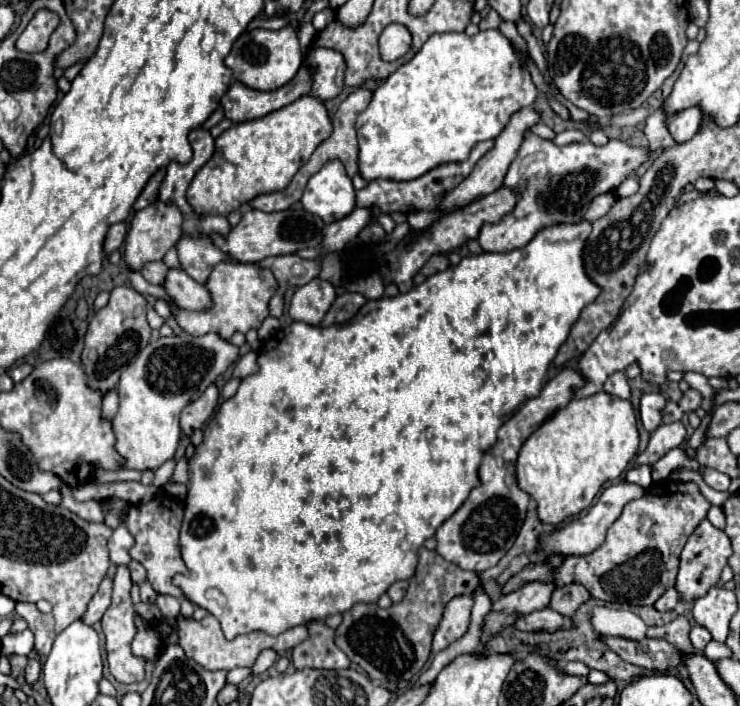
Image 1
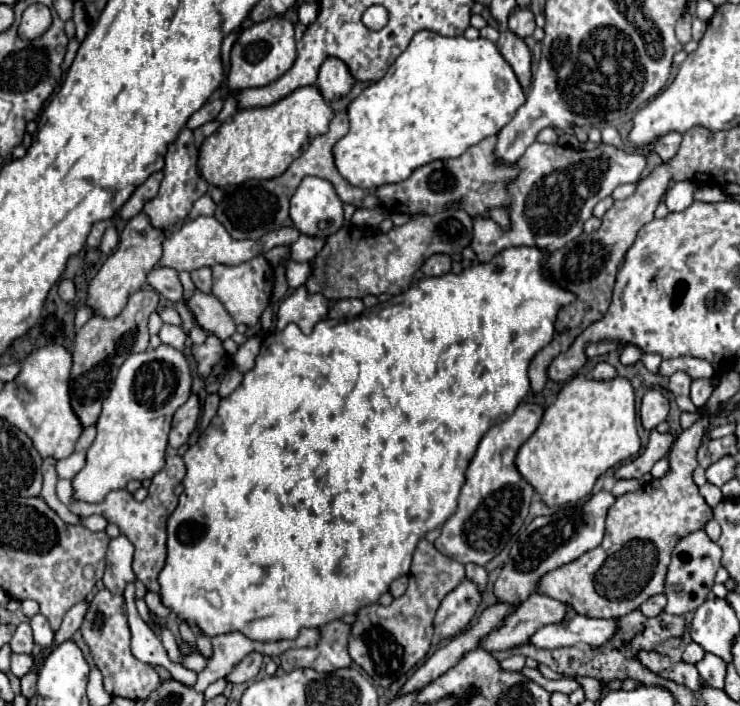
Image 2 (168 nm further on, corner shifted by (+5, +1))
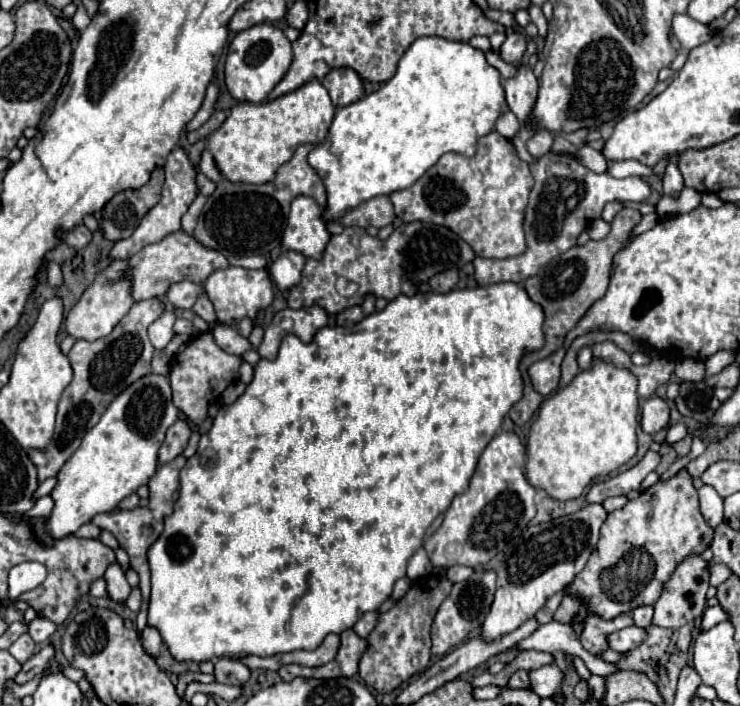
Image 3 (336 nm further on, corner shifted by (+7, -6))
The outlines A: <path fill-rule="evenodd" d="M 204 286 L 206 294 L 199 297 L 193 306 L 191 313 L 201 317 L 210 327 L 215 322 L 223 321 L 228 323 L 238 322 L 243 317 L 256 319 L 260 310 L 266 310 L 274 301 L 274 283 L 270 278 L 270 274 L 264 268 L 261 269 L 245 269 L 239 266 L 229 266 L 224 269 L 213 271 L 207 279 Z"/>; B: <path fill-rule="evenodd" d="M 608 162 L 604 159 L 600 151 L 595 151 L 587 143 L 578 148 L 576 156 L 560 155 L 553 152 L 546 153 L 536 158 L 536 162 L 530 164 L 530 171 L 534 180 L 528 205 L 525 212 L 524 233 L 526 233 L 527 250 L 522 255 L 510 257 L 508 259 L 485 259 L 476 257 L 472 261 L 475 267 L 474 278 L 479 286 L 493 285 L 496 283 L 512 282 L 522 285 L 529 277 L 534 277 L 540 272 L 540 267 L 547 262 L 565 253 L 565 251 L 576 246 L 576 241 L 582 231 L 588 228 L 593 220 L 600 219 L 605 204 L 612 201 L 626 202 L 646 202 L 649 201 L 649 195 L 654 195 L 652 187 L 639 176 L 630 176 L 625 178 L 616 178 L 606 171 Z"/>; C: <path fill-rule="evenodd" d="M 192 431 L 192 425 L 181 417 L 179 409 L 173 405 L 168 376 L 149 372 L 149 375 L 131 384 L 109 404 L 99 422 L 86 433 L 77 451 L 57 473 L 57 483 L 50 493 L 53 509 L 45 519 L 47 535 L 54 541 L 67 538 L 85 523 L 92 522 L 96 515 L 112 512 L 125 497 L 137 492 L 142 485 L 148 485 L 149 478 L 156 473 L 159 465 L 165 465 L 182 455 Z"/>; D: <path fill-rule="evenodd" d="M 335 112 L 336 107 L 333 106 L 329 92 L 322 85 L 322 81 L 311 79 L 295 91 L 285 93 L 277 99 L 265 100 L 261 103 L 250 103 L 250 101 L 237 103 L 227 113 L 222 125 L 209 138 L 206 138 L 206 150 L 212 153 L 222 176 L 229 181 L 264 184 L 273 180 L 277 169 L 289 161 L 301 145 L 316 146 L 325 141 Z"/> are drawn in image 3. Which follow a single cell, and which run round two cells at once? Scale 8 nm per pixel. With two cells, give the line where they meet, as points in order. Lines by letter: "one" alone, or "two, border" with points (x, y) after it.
A: two, border (205, 294), (213, 305), (218, 319)
B: two, border (575, 157), (594, 172), (605, 172)
C: two, border (181, 417), (165, 433), (164, 439), (157, 451), (157, 462), (159, 464)
D: one

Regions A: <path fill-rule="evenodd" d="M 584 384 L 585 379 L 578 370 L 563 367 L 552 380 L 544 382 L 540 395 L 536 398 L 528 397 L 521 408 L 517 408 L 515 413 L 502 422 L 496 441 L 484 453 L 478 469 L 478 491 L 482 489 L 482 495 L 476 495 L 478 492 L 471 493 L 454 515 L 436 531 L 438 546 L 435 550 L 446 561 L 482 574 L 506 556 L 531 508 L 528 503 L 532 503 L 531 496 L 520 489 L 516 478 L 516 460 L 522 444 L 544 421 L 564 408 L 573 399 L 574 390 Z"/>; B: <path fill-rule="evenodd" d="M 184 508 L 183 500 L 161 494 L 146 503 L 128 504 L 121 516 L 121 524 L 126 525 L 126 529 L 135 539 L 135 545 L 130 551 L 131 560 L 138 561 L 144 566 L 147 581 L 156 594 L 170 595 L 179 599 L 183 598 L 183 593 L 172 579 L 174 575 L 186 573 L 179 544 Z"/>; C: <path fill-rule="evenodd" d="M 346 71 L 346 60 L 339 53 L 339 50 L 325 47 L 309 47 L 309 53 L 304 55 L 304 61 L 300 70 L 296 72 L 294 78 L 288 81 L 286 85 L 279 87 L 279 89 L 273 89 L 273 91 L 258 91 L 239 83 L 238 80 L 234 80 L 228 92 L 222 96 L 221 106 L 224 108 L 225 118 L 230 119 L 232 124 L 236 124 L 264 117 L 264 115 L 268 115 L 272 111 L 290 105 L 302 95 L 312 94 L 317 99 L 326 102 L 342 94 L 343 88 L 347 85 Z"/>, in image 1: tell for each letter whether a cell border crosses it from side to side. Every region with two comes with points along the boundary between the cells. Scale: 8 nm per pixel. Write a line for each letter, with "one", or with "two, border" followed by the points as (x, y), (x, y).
A: one
B: one
C: two, border (304, 60), (311, 74), (311, 93)

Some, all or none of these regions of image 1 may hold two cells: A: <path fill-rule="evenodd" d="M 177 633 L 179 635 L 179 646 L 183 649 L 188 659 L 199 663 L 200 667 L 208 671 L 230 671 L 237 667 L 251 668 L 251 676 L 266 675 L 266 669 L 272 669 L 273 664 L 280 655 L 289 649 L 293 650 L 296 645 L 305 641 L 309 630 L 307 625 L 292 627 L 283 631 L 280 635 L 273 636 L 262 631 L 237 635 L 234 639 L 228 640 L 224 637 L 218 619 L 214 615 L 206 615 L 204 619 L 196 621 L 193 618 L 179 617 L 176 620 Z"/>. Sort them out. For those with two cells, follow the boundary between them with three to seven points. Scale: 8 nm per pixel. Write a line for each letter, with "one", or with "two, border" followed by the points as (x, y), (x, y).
A: two, border (279, 655), (273, 649), (265, 648), (255, 658), (251, 668)

